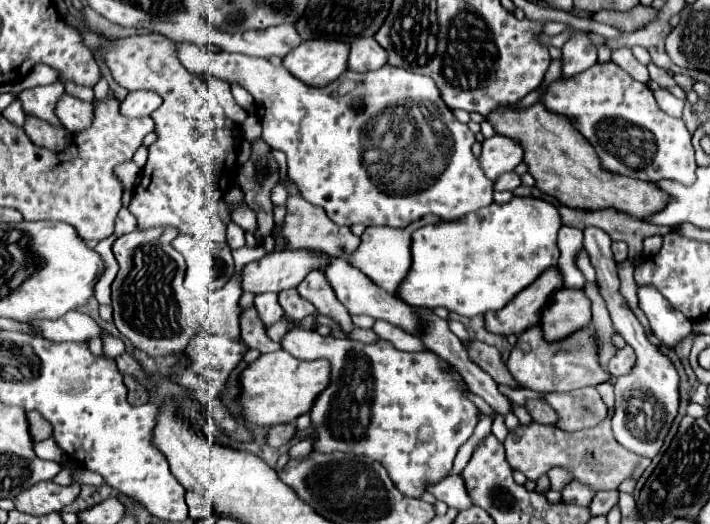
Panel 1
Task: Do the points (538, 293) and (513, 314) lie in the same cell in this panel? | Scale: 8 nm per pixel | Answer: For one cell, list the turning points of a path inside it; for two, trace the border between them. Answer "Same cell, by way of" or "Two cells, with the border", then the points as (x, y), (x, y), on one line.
Same cell, by way of (535, 304)

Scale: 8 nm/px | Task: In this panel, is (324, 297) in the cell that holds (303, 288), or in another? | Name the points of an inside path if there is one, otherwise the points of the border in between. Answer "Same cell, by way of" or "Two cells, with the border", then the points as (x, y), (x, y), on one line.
Same cell, by way of (313, 294)

